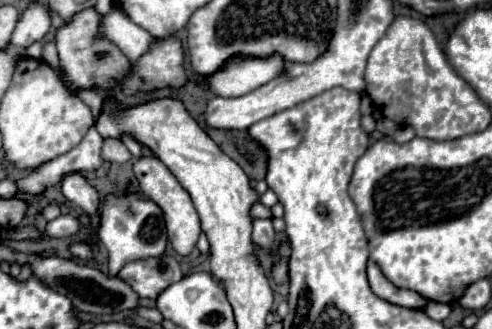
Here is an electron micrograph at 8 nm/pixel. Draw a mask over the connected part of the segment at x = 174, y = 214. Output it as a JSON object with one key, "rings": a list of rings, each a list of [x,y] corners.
{"rings":[[[156,156],[140,158],[134,164],[134,174],[138,178],[138,184],[140,184],[142,194],[148,196],[150,200],[154,200],[162,208],[164,220],[166,220],[166,230],[168,230],[168,240],[170,240],[172,248],[180,256],[188,256],[196,248],[198,236],[202,232],[200,230],[200,218],[196,214],[196,208],[192,204],[192,200],[190,200],[190,194],[180,186],[180,182],[172,176],[172,172]]]}

